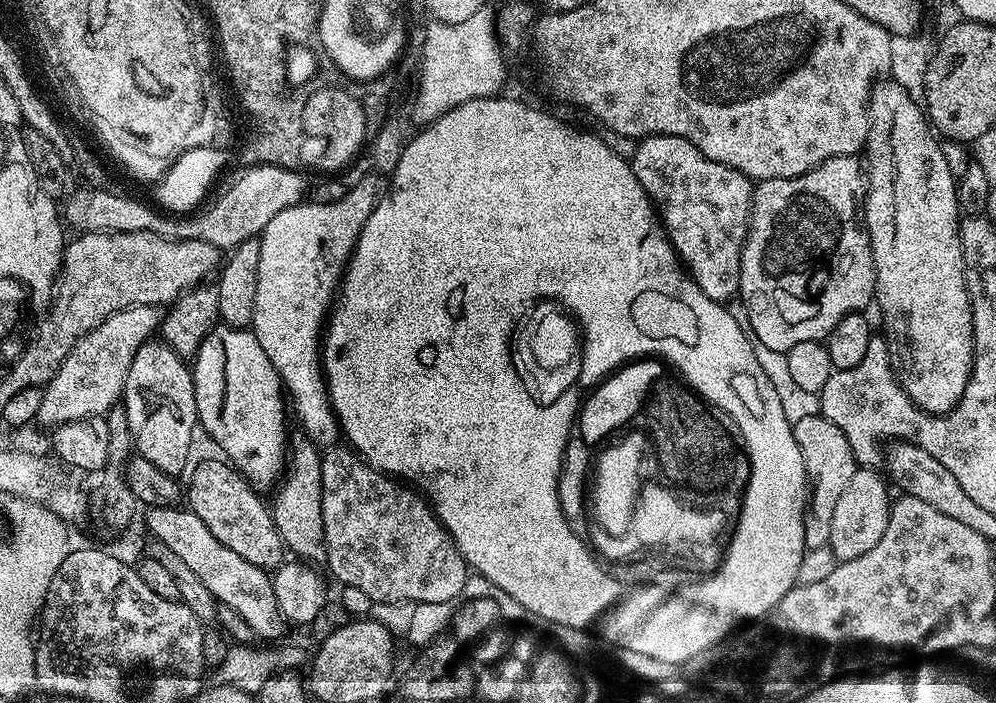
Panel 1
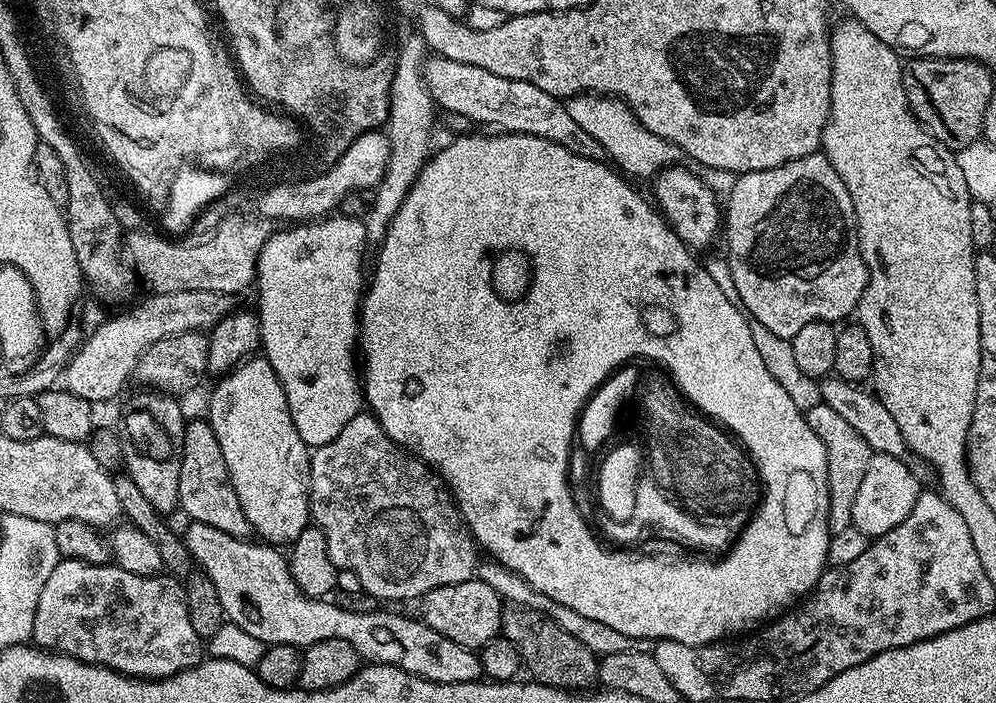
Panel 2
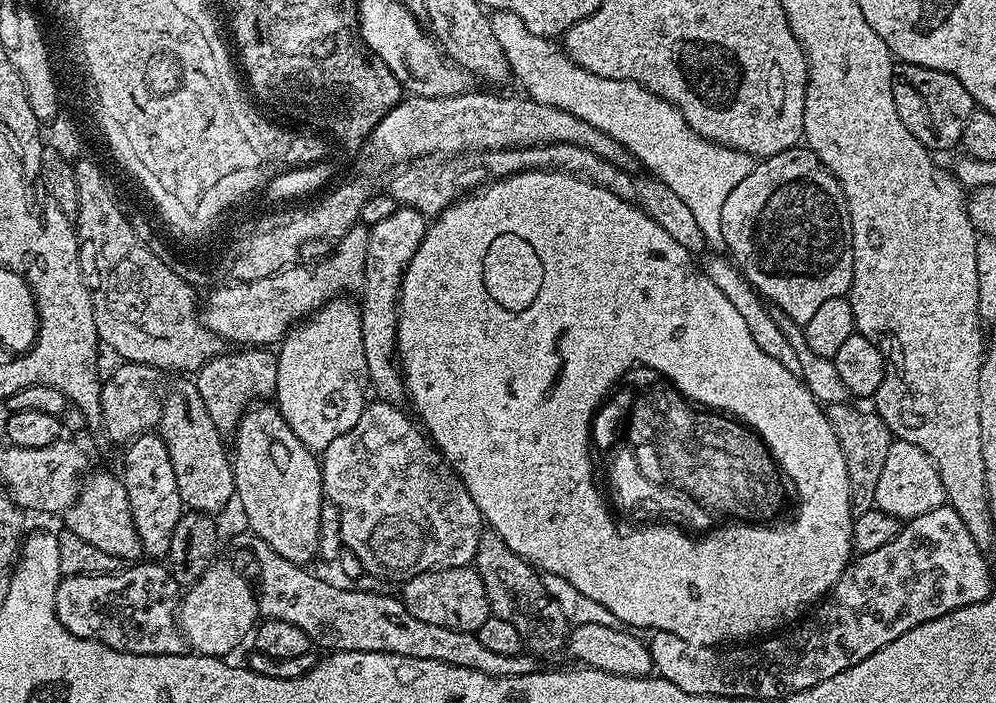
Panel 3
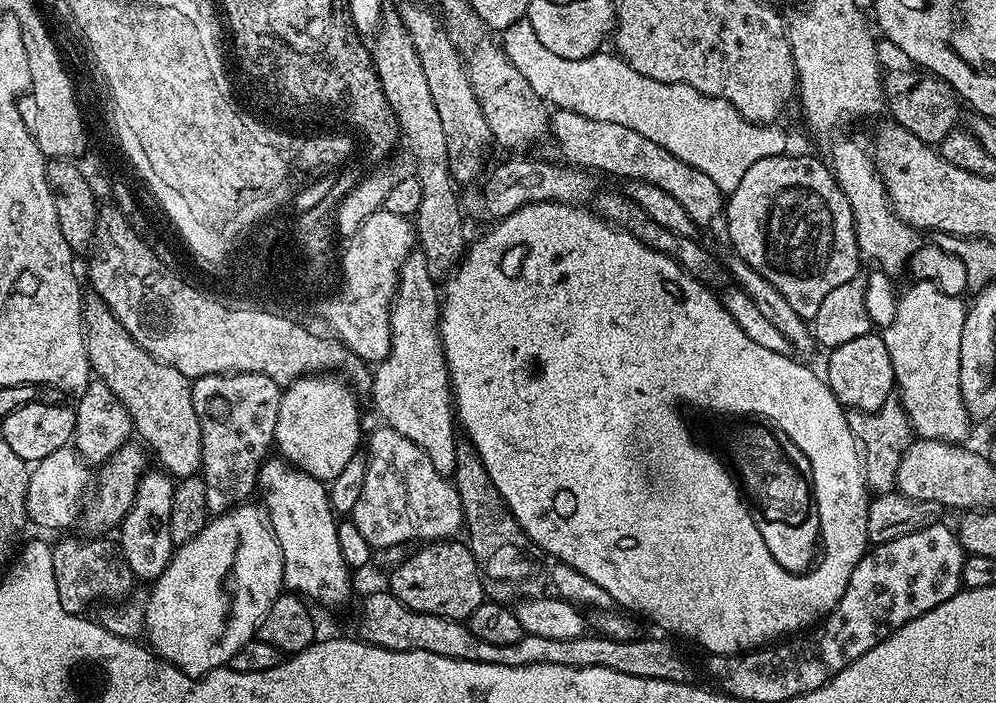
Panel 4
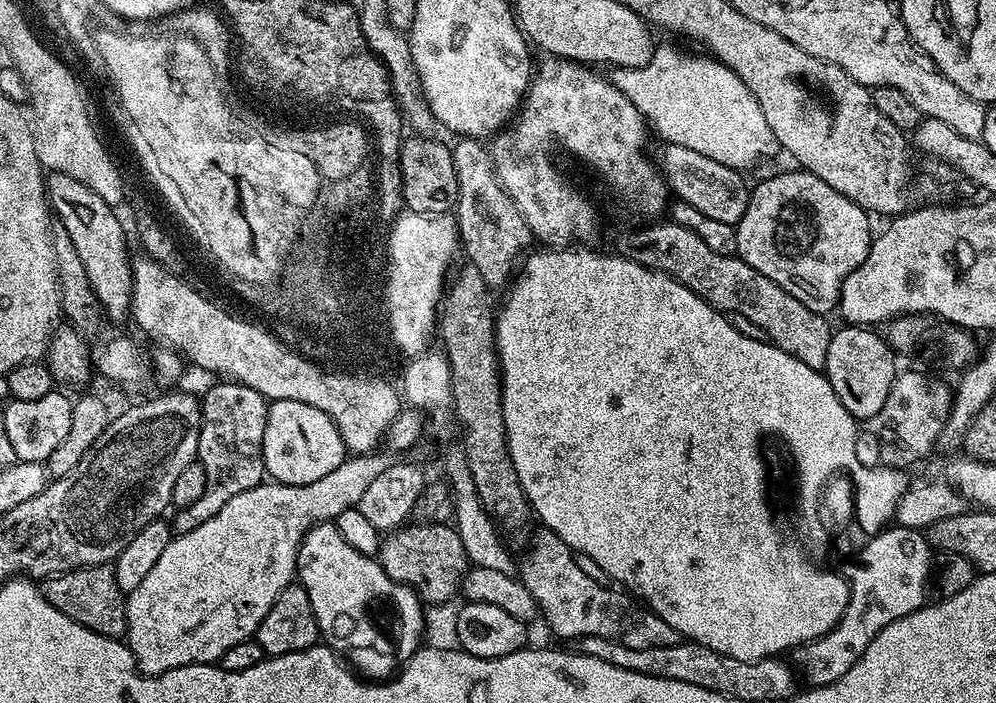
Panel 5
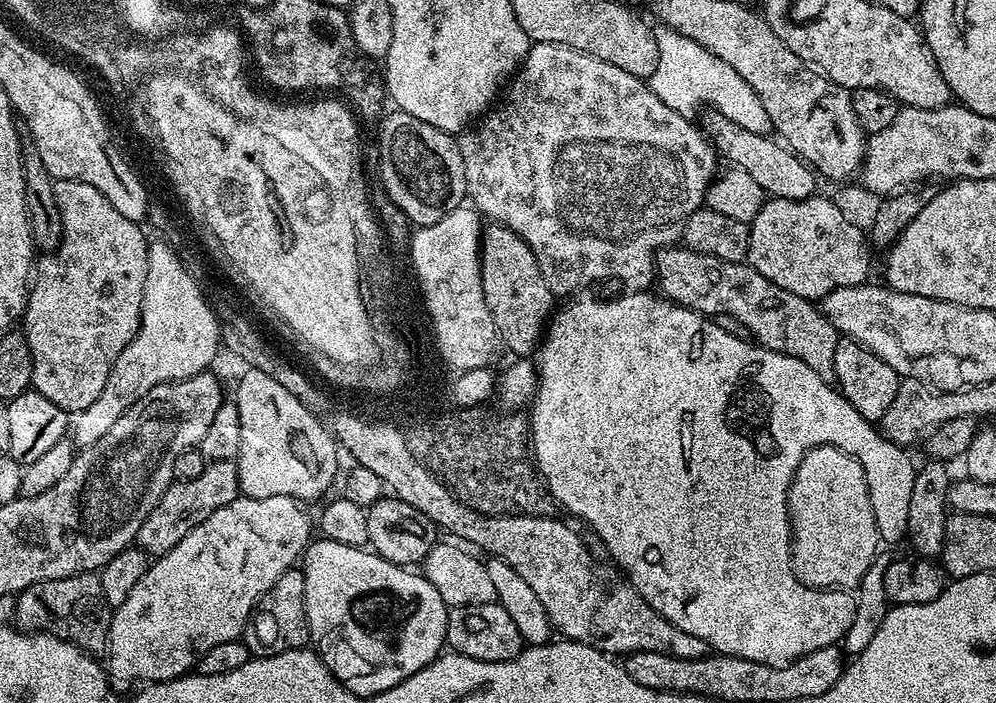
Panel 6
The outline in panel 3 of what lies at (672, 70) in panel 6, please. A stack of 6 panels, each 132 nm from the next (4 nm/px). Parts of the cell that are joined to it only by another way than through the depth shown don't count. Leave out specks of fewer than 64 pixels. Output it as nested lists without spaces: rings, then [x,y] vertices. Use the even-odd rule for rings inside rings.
[[[492,12],[489,20],[491,30],[506,54],[514,80],[528,91],[525,93],[531,99],[566,110],[574,114],[574,118],[582,118],[582,122],[590,122],[590,126],[610,134],[622,142],[635,161],[640,163],[641,160],[651,175],[666,182],[666,186],[670,186],[670,190],[690,206],[694,218],[701,222],[720,221],[726,198],[730,198],[734,186],[752,172],[753,157],[702,138],[675,106],[641,84],[590,74],[590,70],[575,64],[557,45],[556,49],[551,39],[531,32],[518,14]]]

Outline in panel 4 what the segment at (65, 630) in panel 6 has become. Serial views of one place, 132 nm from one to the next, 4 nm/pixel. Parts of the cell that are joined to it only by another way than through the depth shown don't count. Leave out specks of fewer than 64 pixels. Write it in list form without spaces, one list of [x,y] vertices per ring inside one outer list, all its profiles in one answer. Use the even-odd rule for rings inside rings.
[[[84,538],[88,540],[60,540],[52,544],[54,582],[62,610],[87,613],[91,604],[99,600],[119,602],[129,595],[134,577],[119,543],[112,538]]]

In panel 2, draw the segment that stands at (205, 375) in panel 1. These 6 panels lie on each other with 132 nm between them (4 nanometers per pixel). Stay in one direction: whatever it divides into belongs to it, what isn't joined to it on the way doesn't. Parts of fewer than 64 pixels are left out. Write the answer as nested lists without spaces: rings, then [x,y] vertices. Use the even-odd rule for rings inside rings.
[[[249,358],[217,380],[220,381],[213,386],[212,397],[208,400],[206,419],[222,446],[222,458],[226,458],[226,470],[238,494],[242,514],[246,514],[253,533],[261,541],[273,546],[291,545],[302,530],[310,527],[308,475],[312,457],[308,445],[302,442],[298,430],[294,430],[294,422],[288,413],[286,390],[282,390],[282,382],[278,382],[270,362],[263,358]]]

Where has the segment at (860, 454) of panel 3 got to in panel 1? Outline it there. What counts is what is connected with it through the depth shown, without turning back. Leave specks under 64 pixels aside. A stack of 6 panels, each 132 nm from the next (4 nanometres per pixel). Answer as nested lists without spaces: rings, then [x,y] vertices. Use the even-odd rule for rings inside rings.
[[[825,416],[799,419],[793,423],[792,433],[794,442],[798,442],[798,450],[802,450],[810,489],[810,507],[804,514],[804,546],[805,549],[826,548],[830,542],[830,521],[834,519],[834,510],[858,465],[850,450],[850,442],[846,442],[846,434],[842,434],[842,430]]]

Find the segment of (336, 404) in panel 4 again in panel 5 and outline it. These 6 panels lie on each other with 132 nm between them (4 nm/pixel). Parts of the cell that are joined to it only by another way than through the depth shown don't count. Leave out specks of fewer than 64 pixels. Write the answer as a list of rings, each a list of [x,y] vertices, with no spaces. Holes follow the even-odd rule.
[[[273,400],[266,414],[266,430],[262,434],[264,471],[277,484],[309,484],[330,474],[346,459],[342,434],[322,410],[306,406],[306,402]]]

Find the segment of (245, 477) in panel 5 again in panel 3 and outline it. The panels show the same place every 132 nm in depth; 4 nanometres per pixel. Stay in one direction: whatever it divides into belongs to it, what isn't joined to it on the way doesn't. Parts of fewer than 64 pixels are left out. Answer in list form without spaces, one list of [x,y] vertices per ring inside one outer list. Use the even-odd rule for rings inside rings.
[[[248,346],[243,350],[225,351],[207,360],[195,373],[194,383],[202,402],[206,402],[206,414],[222,434],[235,433],[240,420],[263,396],[271,397],[278,382],[277,353],[264,346]]]

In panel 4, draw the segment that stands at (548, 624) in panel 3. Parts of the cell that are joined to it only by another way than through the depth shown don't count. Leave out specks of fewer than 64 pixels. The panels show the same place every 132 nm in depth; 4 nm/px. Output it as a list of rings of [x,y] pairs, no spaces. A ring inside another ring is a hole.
[[[467,442],[457,443],[456,446],[454,487],[460,496],[466,532],[468,528],[466,543],[480,567],[485,597],[498,604],[511,605],[513,602],[533,600],[535,596],[545,595],[550,576],[546,571],[546,564],[544,568],[540,561],[540,549],[524,533],[504,499],[498,494],[494,482],[490,482],[490,474],[486,474],[486,466],[482,466],[482,458],[477,454],[475,446]]]

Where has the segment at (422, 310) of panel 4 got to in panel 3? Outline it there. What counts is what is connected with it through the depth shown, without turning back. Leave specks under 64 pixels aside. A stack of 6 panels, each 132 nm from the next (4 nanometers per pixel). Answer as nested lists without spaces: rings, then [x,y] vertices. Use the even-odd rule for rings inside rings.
[[[400,206],[390,218],[371,225],[367,229],[368,246],[364,255],[364,298],[359,303],[362,346],[366,354],[368,379],[381,401],[399,405],[406,396],[401,365],[398,363],[398,341],[396,339],[396,314],[400,307],[400,283],[408,268],[414,250],[422,242],[429,221],[411,206]]]

